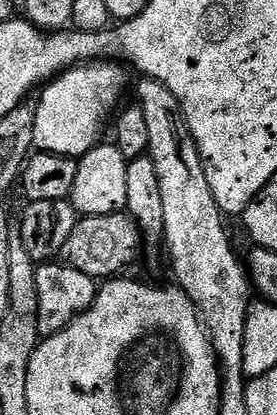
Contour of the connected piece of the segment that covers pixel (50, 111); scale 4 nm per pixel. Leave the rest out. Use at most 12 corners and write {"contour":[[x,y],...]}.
{"contour":[[126,66],[56,75],[34,104],[34,146],[79,159],[100,142]]}

